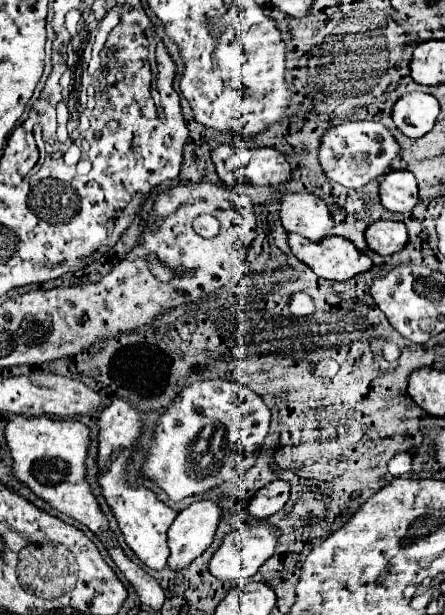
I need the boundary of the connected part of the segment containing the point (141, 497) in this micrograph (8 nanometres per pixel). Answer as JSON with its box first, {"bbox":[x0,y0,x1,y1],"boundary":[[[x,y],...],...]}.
{"bbox":[97,398,177,570],"boundary":[[[115,398],[101,414],[99,414],[99,460],[97,466],[101,470],[99,484],[103,488],[103,496],[113,508],[113,514],[119,522],[119,528],[125,536],[127,546],[139,556],[143,564],[153,570],[161,570],[167,566],[169,548],[167,548],[167,528],[175,520],[177,512],[163,504],[157,494],[145,486],[127,482],[127,464],[133,458],[133,442],[143,434],[145,422],[137,408],[129,400]]]}

